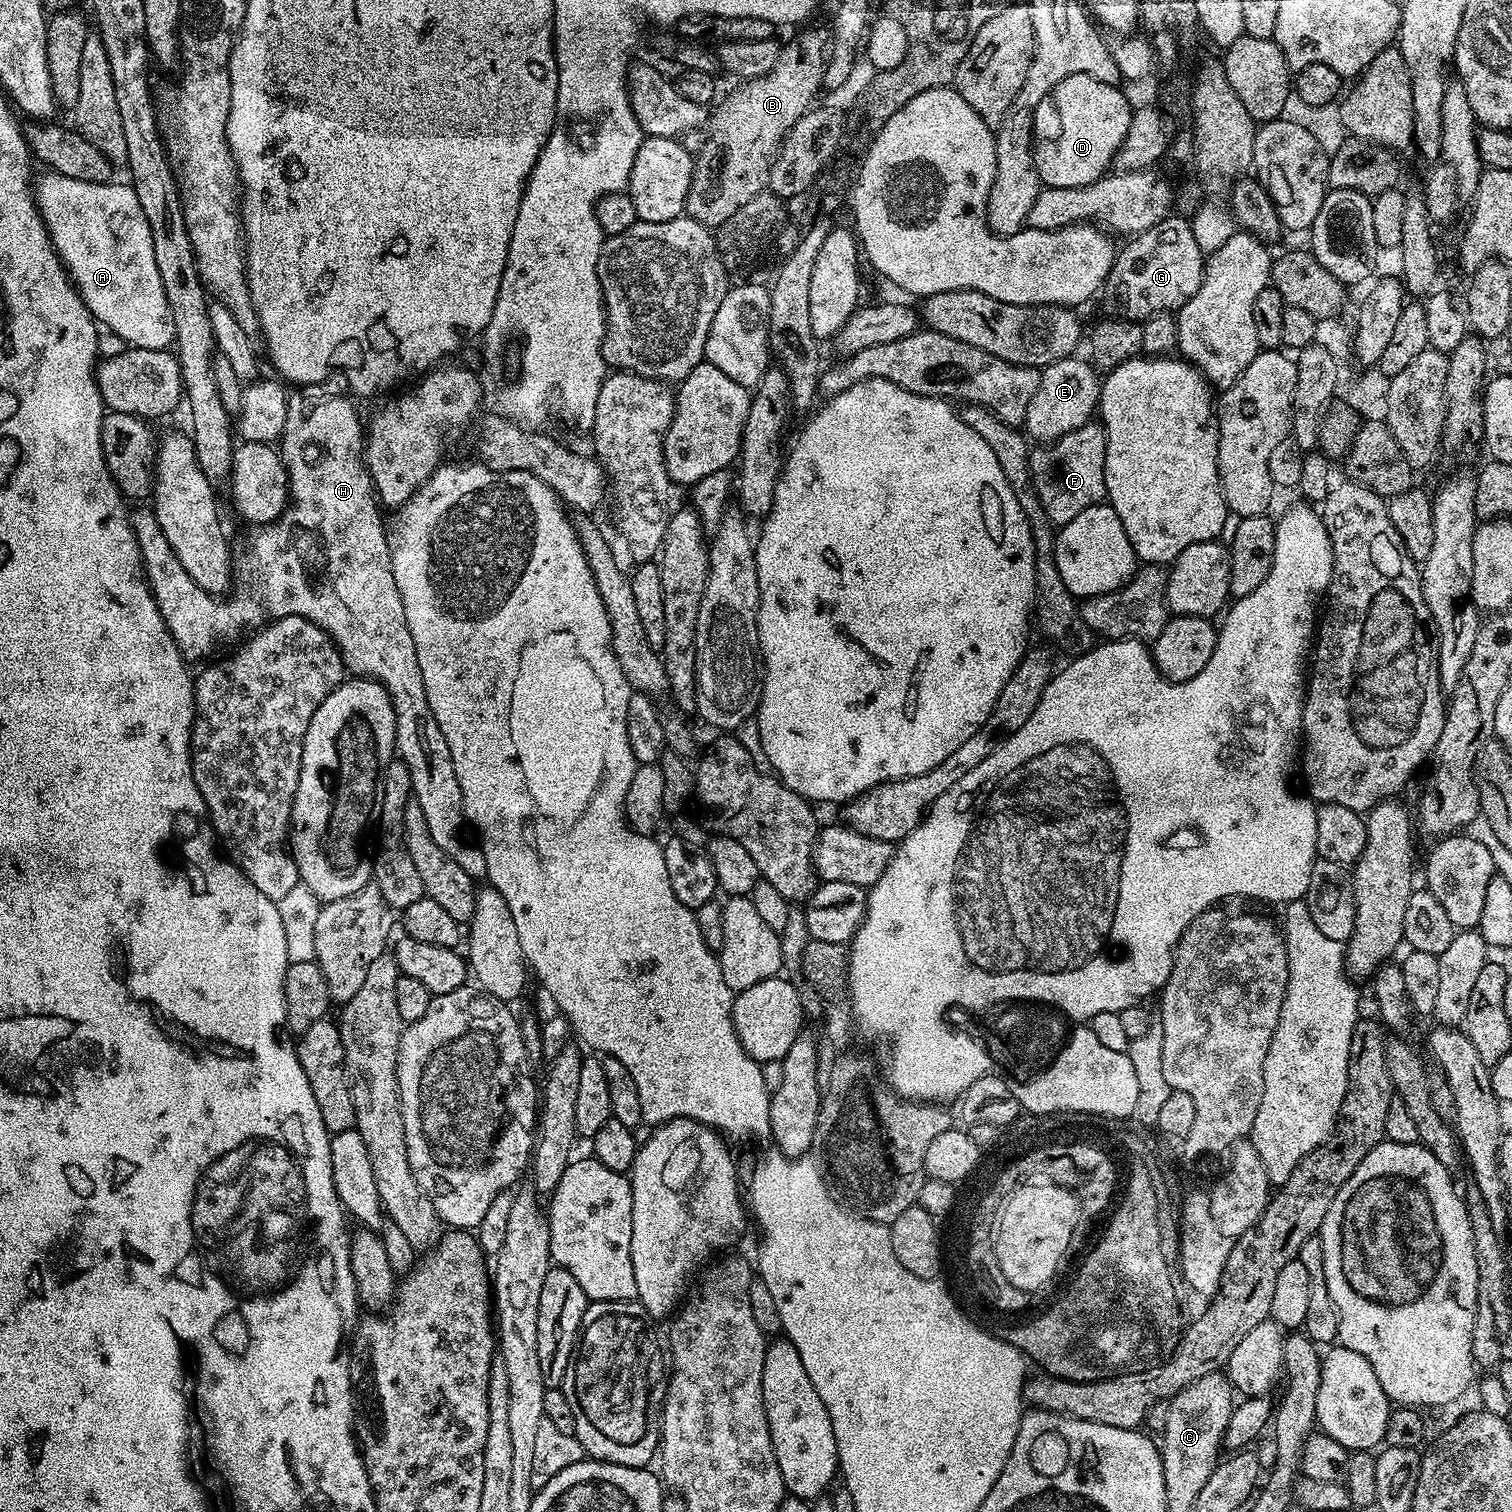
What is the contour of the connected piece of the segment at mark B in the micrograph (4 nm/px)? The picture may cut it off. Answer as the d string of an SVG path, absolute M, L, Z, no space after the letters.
M812 32L798 33L796 40L790 41L788 45L785 43L781 47L778 62L770 71L753 80L737 83L735 85L737 88L724 101L721 99L711 109L704 145L694 156L692 181L686 198L687 215L698 223L705 224L709 230L716 230L719 224L727 225L740 208L746 206L746 202L750 202L768 188L768 174L780 154L780 147L788 131L817 103L816 95L824 88L829 44L827 35L815 36Z

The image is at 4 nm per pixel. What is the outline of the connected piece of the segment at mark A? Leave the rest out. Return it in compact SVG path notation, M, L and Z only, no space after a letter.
M51 170L43 174L34 184L36 208L93 320L97 325L105 324L105 329L122 338L127 347L171 349L176 338L174 314L170 314L166 290L162 290L150 222L146 222L131 183L82 182Z

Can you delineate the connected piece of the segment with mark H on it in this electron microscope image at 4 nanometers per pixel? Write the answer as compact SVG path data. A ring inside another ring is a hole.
M292 394L289 395L288 405L286 406L286 426L284 427L284 433L280 435L278 441L278 451L280 457L284 459L284 465L288 470L290 503L273 524L265 524L253 531L256 533L249 538L248 548L235 553L234 583L227 598L211 596L209 592L202 590L202 586L198 586L198 582L194 582L194 578L190 578L190 574L186 574L186 570L182 570L182 562L178 562L174 550L170 550L170 542L166 542L166 534L162 534L162 526L158 526L158 518L151 507L140 508L137 512L135 509L131 513L132 528L136 531L140 553L144 558L144 570L148 573L148 582L152 589L152 596L156 599L156 605L162 614L162 618L166 622L166 626L178 646L178 650L184 655L185 661L188 662L200 660L203 656L210 655L215 650L216 643L219 640L228 640L231 636L238 635L243 628L250 627L251 624L260 626L265 622L271 621L273 618L282 616L301 616L310 622L314 622L323 632L328 633L332 637L332 641L334 641L336 647L340 649L340 656L344 660L345 669L349 673L355 674L360 678L377 680L390 694L392 705L396 711L396 752L399 759L404 760L410 770L412 794L418 802L423 816L426 817L426 826L430 829L430 838L434 838L434 843L442 850L446 850L446 854L450 854L450 858L454 858L454 862L458 862L458 866L462 866L462 870L466 870L466 874L470 874L473 881L483 881L488 875L484 851L473 843L473 841L471 844L464 837L466 821L464 818L464 807L462 806L462 786L458 786L458 774L454 774L454 758L450 758L450 746L446 746L446 737L442 735L438 721L434 718L434 710L430 710L430 702L426 702L426 682L422 682L422 666L418 666L418 650L414 646L414 638L410 638L410 626L406 626L406 610L402 610L402 594L398 594L398 582L394 582L390 536L387 531L384 533L384 520L380 517L382 508L378 503L376 490L372 483L372 476L368 472L365 425L363 423L360 425L360 416L356 413L355 406L344 396L328 396L325 400L311 400L308 396L295 396L295 394Z

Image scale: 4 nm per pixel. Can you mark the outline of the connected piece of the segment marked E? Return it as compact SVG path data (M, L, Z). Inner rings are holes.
M1076 359L1059 360L1042 369L1038 390L1034 390L1034 398L1030 398L1030 406L1023 422L1027 435L1033 441L1051 442L1062 438L1070 434L1070 430L1078 430L1097 415L1101 377L1087 359Z

